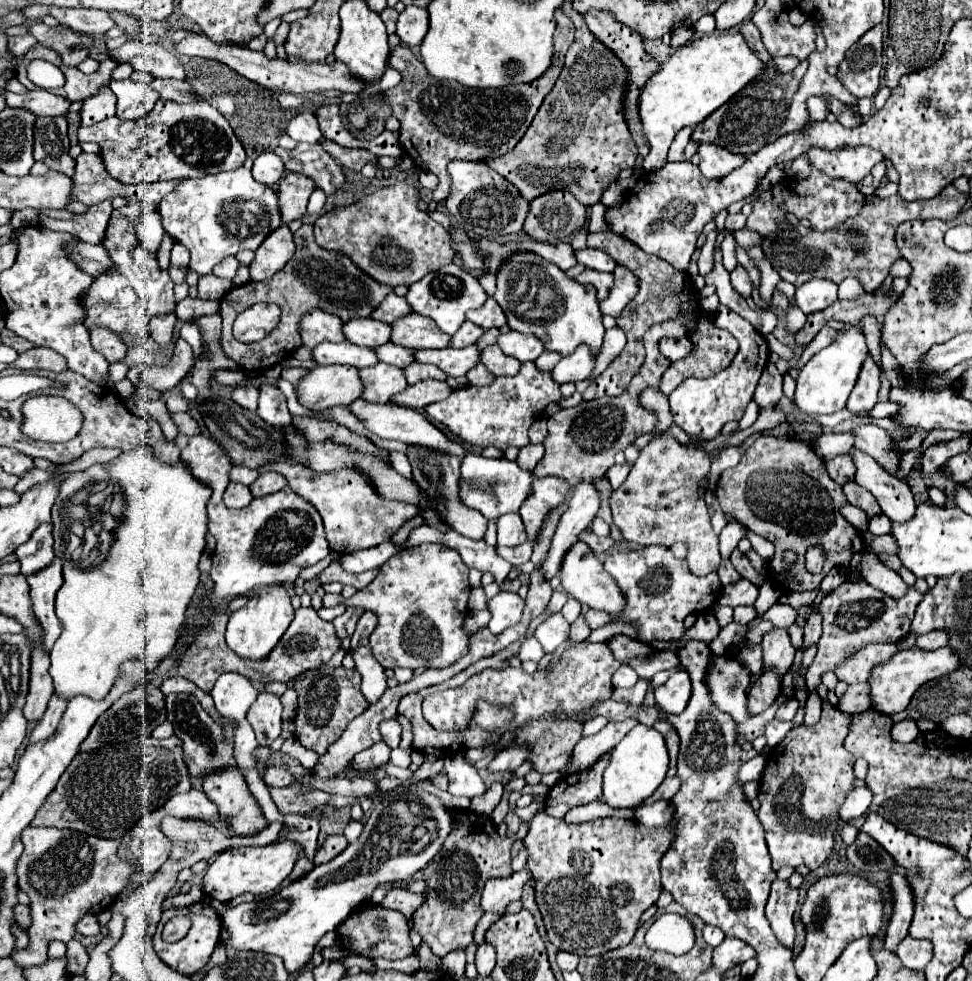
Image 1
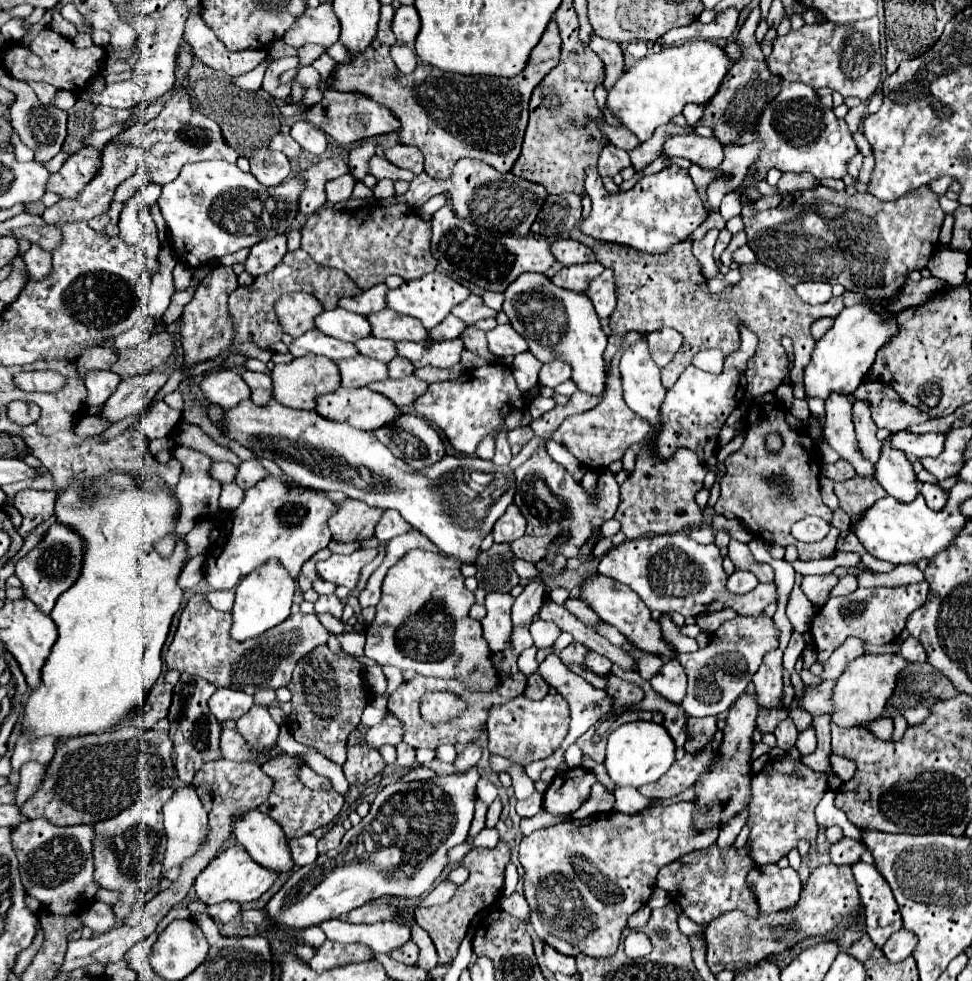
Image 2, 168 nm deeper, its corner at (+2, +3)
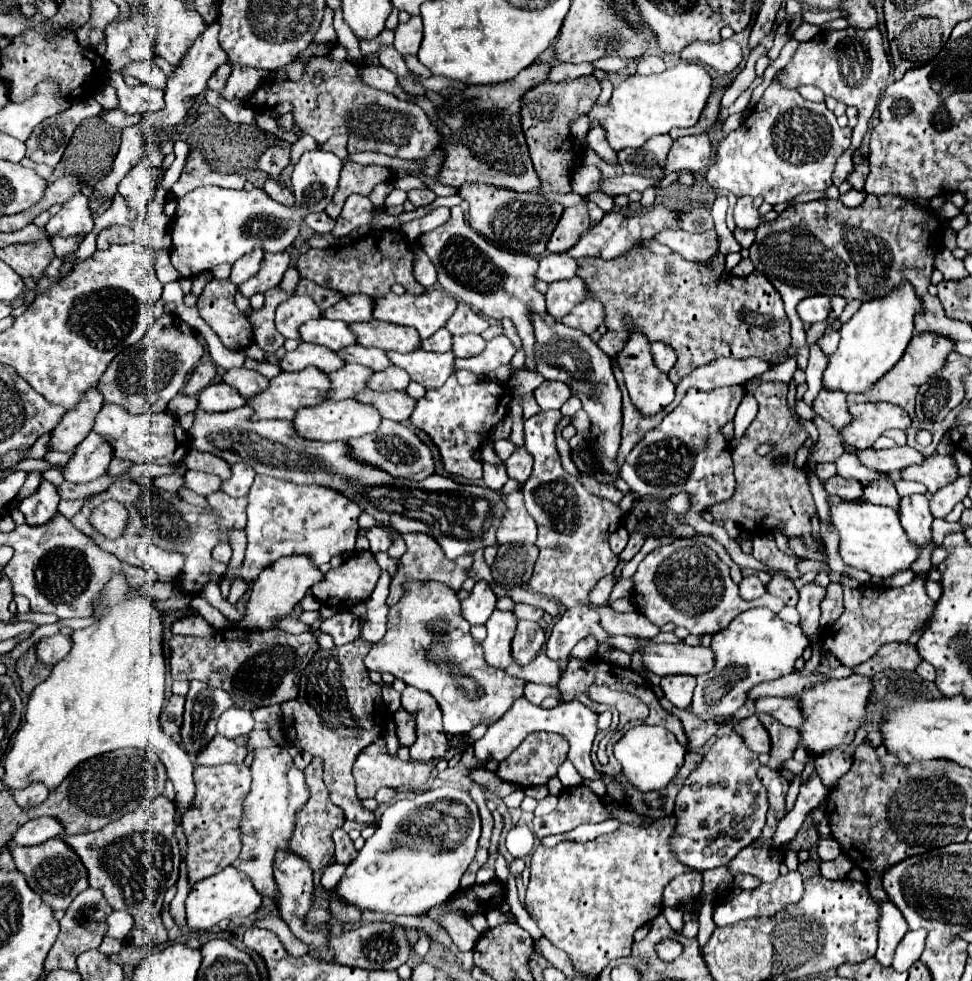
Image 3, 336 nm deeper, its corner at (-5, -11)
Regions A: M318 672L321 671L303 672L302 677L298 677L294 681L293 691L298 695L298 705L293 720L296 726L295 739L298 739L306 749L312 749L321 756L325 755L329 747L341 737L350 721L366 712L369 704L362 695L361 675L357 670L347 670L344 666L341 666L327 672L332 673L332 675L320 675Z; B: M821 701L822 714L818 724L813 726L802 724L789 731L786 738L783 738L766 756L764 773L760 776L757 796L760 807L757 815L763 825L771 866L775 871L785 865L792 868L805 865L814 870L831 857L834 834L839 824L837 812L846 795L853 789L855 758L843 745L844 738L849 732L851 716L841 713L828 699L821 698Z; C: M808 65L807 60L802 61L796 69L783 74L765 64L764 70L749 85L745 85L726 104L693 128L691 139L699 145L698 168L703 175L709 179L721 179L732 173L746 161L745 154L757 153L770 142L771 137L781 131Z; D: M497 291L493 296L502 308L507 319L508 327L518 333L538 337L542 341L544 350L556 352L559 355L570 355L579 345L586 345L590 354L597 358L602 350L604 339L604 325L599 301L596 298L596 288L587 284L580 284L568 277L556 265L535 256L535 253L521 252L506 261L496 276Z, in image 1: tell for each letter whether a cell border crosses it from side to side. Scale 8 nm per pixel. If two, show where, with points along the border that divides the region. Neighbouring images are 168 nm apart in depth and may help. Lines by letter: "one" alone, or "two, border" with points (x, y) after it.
A: one
B: one
C: two, border (698, 144), (711, 142), (724, 146), (736, 153), (741, 153), (744, 156)
D: one

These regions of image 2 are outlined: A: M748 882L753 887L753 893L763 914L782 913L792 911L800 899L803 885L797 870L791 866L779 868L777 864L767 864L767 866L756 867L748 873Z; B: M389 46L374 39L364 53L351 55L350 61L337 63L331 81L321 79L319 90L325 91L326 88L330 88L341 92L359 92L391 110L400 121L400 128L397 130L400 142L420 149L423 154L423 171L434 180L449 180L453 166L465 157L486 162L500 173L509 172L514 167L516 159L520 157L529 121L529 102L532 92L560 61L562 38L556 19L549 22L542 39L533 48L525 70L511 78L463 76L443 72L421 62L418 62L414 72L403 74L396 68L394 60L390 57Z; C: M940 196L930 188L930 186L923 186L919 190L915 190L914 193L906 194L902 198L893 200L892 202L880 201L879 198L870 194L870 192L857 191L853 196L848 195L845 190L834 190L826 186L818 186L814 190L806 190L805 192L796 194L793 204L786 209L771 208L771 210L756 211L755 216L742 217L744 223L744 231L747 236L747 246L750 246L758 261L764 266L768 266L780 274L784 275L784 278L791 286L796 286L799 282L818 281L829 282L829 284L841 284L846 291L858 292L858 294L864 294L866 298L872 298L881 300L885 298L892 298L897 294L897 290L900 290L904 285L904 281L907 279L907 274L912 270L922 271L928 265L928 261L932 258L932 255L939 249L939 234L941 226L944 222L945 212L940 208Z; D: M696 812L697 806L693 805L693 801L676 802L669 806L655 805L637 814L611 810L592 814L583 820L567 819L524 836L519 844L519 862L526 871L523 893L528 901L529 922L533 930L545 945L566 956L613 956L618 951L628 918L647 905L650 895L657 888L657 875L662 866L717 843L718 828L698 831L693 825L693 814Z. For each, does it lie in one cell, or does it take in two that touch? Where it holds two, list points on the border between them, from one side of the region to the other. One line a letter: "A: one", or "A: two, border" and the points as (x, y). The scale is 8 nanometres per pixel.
A: one
B: one
C: one
D: one

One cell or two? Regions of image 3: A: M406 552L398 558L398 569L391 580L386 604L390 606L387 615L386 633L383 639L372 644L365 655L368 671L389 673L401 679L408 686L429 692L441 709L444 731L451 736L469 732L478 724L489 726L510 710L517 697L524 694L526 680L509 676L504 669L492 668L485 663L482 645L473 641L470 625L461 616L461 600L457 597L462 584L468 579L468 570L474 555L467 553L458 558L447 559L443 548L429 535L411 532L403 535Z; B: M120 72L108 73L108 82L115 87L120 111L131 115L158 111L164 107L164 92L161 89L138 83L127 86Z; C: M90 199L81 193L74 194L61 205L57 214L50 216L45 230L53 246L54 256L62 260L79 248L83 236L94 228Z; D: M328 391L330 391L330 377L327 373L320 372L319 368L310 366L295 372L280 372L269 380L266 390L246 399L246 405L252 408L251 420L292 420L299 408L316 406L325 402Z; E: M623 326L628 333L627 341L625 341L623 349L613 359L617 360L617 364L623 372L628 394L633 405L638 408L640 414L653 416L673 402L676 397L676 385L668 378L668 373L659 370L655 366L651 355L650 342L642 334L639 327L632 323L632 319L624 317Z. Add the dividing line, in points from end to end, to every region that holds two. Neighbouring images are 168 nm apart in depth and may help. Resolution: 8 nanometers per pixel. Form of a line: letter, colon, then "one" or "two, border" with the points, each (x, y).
A: two, border (456, 591), (439, 581), (409, 581), (405, 585), (403, 597), (390, 607)
B: one
C: two, border (82, 236), (74, 234), (71, 236), (56, 235), (50, 237)
D: one
E: one

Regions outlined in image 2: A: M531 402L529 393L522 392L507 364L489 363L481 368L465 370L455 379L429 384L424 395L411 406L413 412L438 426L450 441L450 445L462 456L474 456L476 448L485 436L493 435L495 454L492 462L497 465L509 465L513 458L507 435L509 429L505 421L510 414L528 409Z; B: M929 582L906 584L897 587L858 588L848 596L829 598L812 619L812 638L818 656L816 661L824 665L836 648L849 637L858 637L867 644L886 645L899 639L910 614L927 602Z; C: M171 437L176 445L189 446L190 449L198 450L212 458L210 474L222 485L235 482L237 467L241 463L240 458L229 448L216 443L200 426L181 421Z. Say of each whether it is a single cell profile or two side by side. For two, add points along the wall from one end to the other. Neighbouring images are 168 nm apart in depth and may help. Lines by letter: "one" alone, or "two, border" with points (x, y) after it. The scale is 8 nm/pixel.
A: one
B: one
C: two, border (213, 461), (228, 461), (237, 466)

